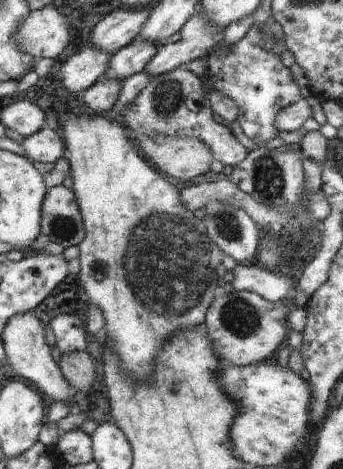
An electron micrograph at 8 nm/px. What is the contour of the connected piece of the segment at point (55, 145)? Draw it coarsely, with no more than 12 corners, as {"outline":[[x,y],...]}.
{"outline":[[41,128],[20,144],[33,162],[65,157],[63,139]]}

